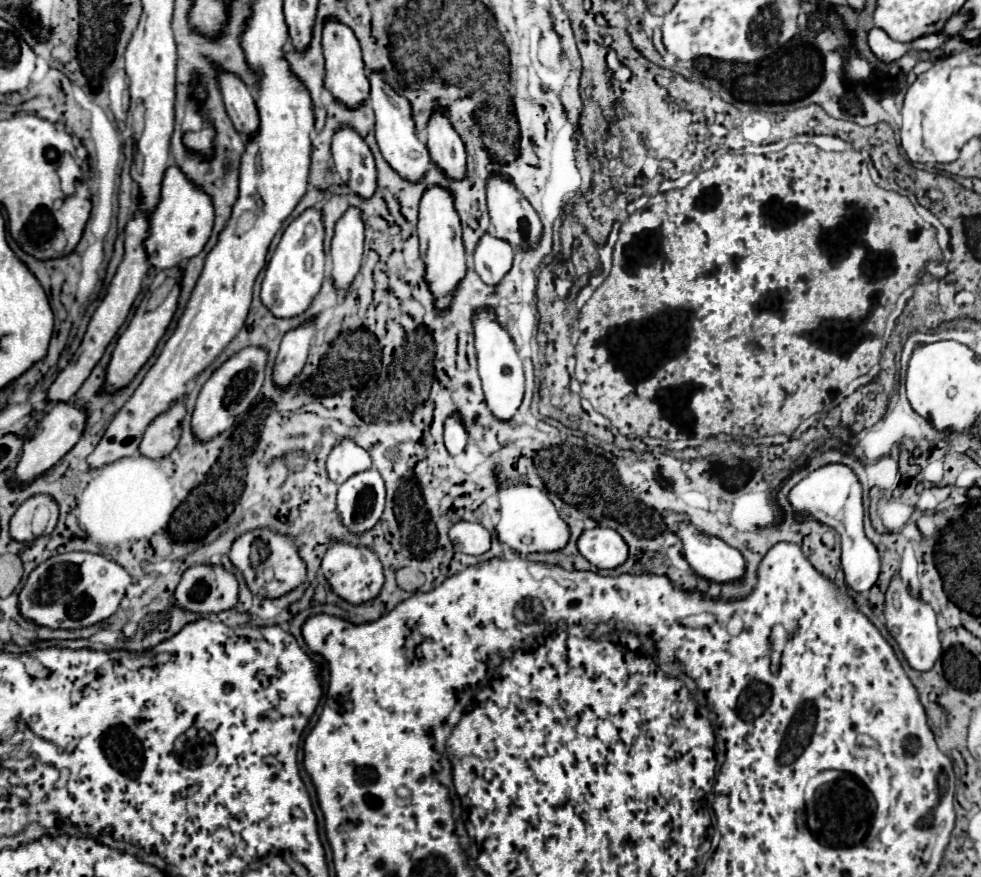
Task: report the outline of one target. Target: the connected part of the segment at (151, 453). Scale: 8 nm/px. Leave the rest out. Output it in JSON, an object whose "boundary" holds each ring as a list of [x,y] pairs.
{"boundary":[[[178,400],[172,404],[170,410],[158,414],[146,428],[142,442],[140,442],[140,454],[148,458],[164,458],[172,448],[176,448],[180,440],[180,422],[186,414],[184,400]]]}

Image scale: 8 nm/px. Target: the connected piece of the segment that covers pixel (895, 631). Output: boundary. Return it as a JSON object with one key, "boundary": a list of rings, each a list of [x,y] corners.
{"boundary":[[[894,576],[888,592],[886,592],[886,604],[884,604],[884,616],[886,616],[886,628],[898,642],[900,650],[904,652],[908,664],[914,670],[926,672],[934,666],[938,656],[942,654],[940,650],[940,634],[938,634],[938,624],[936,624],[936,612],[928,602],[924,602],[920,596],[914,596],[910,588],[902,582],[900,576]]]}

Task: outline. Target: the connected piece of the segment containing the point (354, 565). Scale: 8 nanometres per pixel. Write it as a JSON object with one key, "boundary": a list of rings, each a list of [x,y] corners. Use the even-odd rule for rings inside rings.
{"boundary":[[[334,540],[322,558],[321,573],[330,582],[332,590],[344,600],[372,600],[378,596],[384,584],[384,568],[378,554],[366,546],[352,546],[342,540]]]}

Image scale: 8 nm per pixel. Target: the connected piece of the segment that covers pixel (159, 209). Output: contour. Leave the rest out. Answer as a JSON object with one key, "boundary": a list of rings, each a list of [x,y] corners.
{"boundary":[[[170,166],[164,172],[160,202],[148,214],[148,224],[148,238],[144,240],[148,262],[156,270],[166,270],[184,264],[188,258],[200,254],[210,238],[214,224],[212,198],[196,182],[192,182],[178,166]]]}

